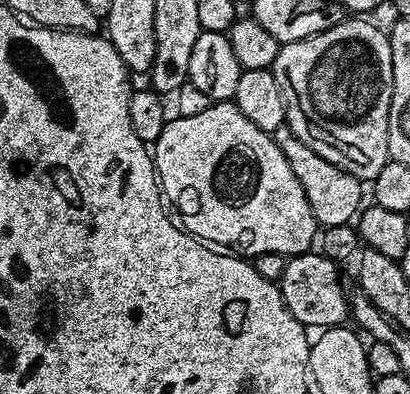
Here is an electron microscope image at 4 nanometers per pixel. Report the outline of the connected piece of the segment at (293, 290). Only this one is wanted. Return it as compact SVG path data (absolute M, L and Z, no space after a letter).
M312 252L294 254L285 263L285 271L279 279L281 299L285 307L302 322L306 328L328 328L340 326L350 317L351 302L345 298L345 290L341 287L341 278L337 275L338 263L327 260Z

